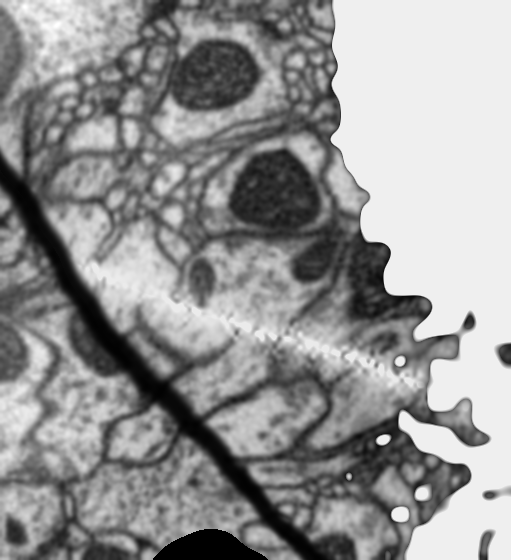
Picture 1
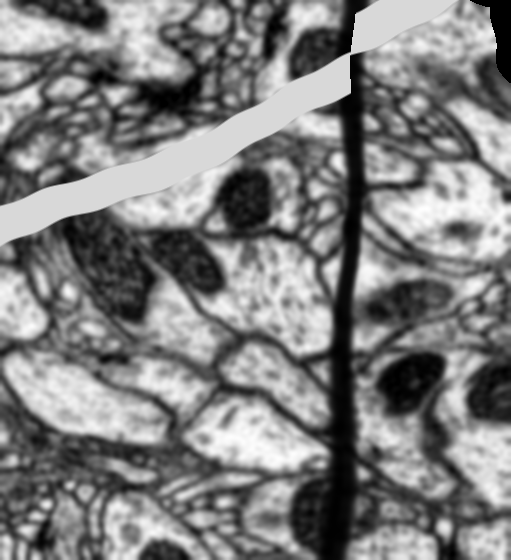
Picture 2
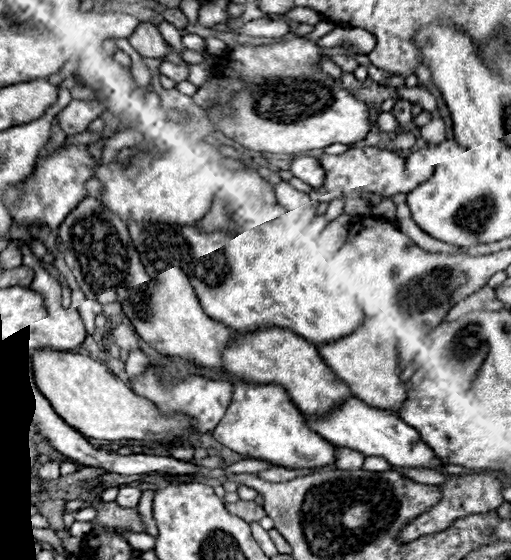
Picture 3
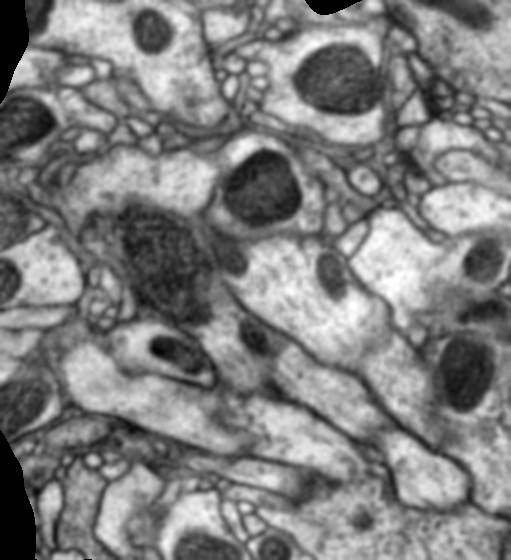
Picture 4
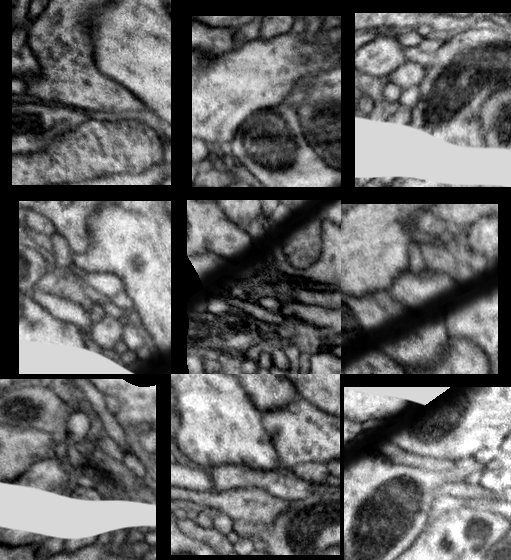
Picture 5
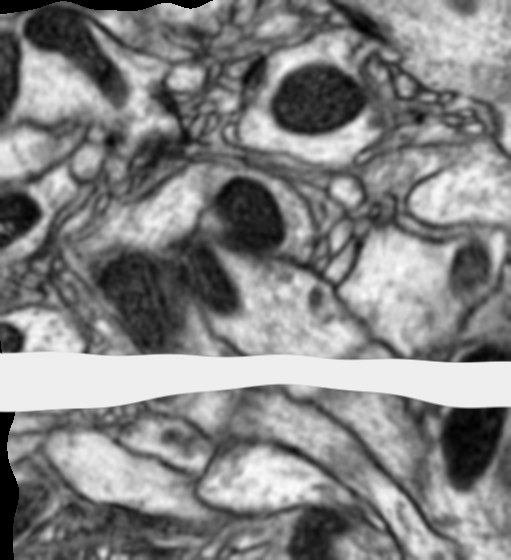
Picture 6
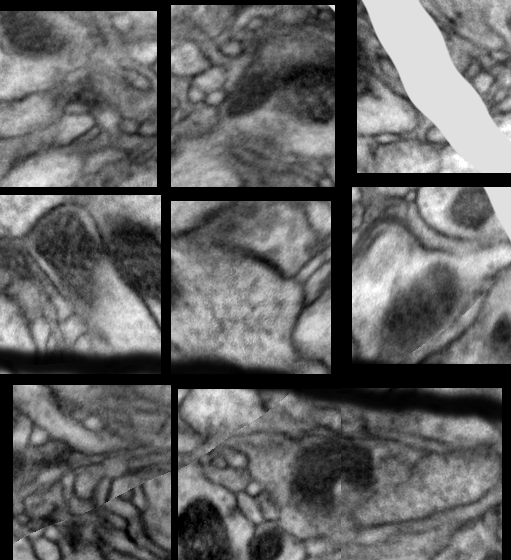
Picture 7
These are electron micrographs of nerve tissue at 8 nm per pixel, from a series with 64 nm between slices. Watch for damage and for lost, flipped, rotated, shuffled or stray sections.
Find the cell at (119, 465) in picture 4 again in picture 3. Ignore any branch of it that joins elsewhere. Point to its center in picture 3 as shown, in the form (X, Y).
(129, 497)

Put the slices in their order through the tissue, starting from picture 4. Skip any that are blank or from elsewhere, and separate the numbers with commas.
4, 1, 6, 2, 3, 7, 5

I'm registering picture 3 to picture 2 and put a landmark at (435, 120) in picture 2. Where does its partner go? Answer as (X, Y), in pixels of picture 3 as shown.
(433, 102)

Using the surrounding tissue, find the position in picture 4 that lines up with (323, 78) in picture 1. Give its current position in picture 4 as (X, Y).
(229, 85)

